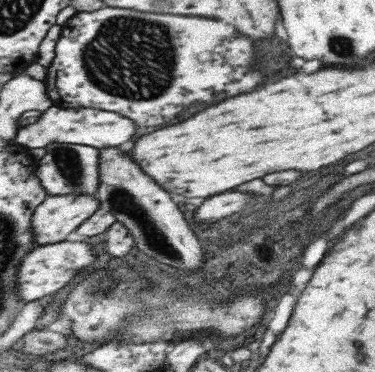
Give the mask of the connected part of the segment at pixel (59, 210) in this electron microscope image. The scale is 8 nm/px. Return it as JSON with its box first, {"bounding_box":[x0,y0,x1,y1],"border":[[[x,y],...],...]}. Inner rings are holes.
{"bounding_box":[31,197,99,247],"border":[[[45,197],[45,201],[31,215],[33,243],[37,247],[65,241],[65,237],[79,229],[87,217],[99,209],[95,197]]]}

